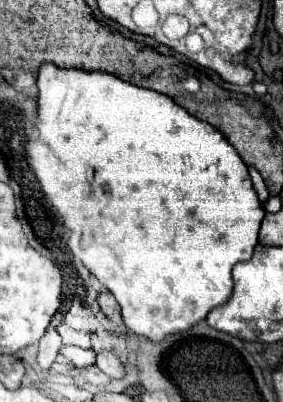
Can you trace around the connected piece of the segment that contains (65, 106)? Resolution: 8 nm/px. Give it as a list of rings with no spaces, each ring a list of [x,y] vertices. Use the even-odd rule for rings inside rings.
[[[42,65],[38,73],[38,91],[40,95],[38,95],[38,115],[36,115],[36,137],[30,139],[26,145],[28,163],[34,169],[42,185],[42,191],[46,193],[46,199],[62,215],[64,227],[70,231],[68,247],[72,255],[78,261],[82,261],[84,267],[116,297],[128,331],[146,337],[152,343],[158,343],[174,333],[188,331],[190,327],[206,319],[210,309],[226,303],[234,287],[230,271],[236,263],[248,261],[252,257],[252,251],[258,243],[260,223],[266,215],[252,187],[248,167],[244,165],[236,149],[226,141],[226,137],[212,125],[192,117],[170,97],[130,85],[110,73],[98,73],[98,71],[88,73],[80,69],[60,69],[56,65]]]

